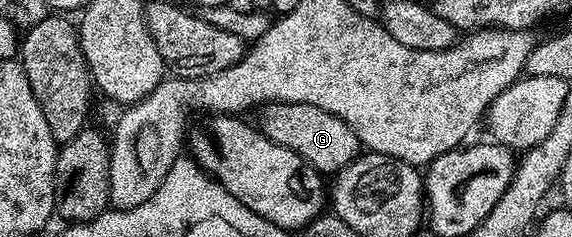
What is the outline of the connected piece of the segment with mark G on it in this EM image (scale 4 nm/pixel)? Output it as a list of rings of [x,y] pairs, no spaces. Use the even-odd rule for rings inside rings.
[[[271,101],[261,106],[257,113],[256,128],[269,141],[280,143],[280,147],[288,147],[288,151],[296,151],[296,155],[303,157],[323,175],[336,175],[360,155],[356,131],[352,131],[344,119],[336,119],[336,115],[320,111],[320,107],[312,107],[312,103]]]

